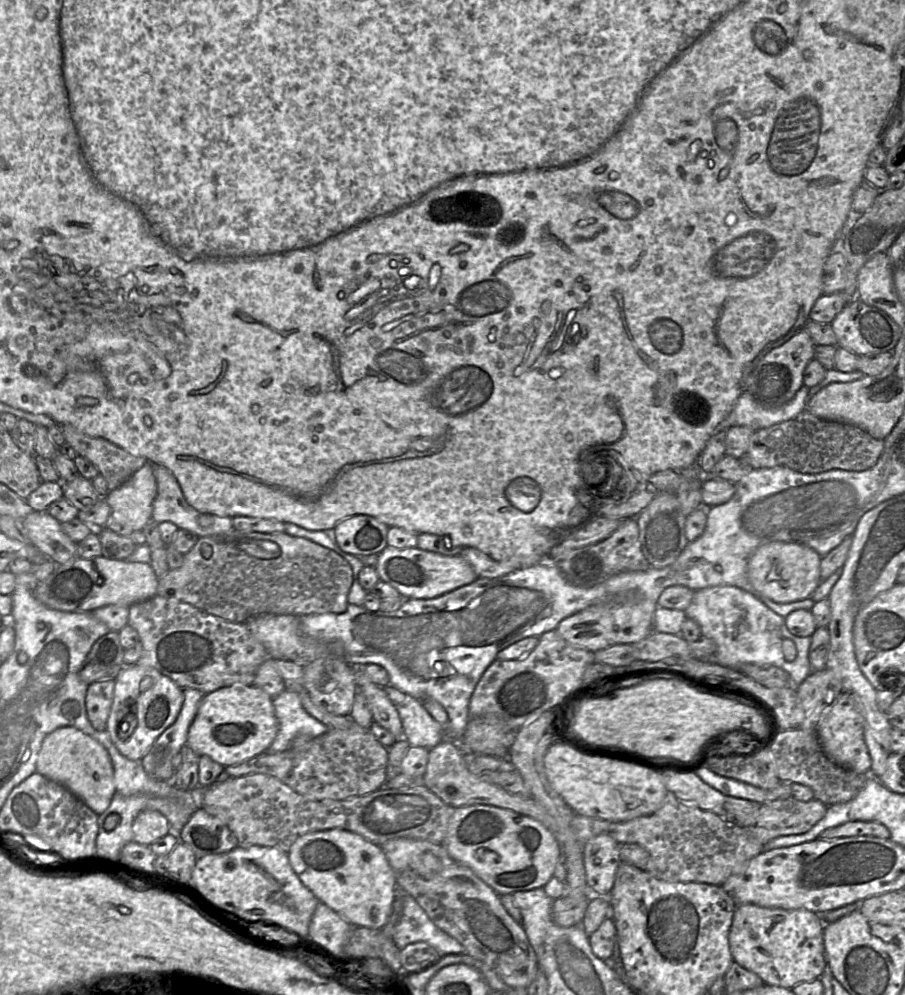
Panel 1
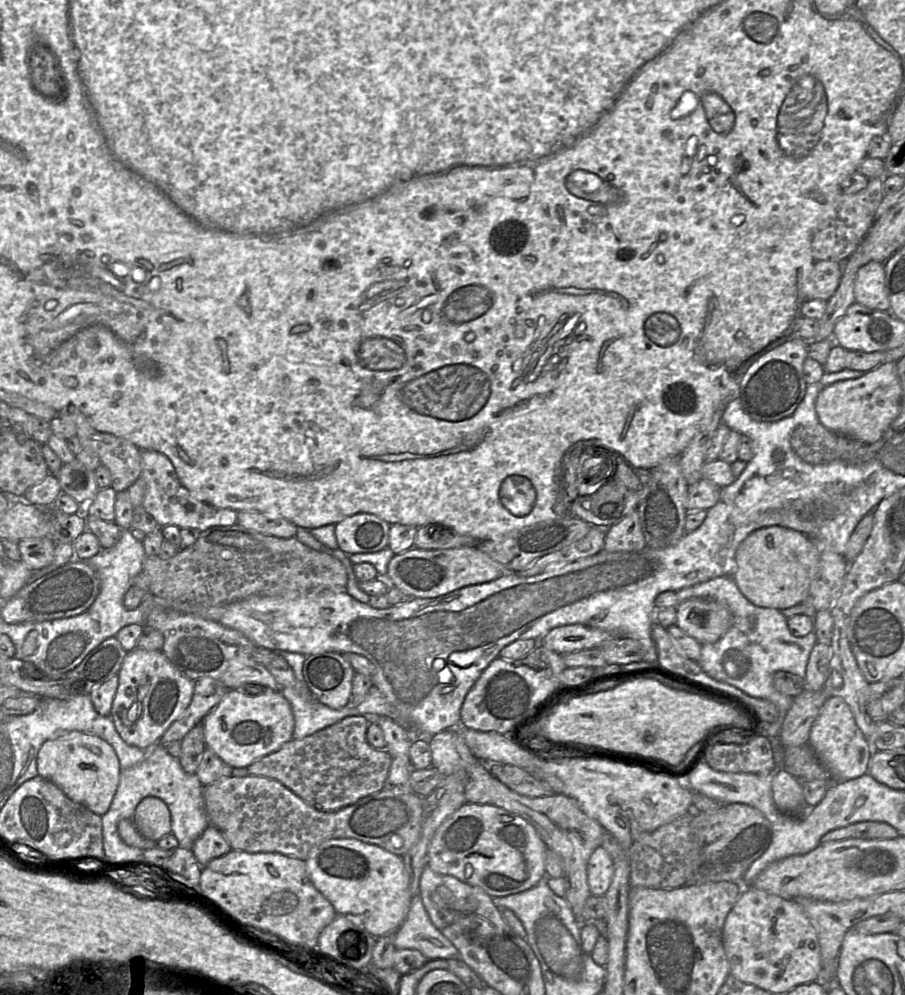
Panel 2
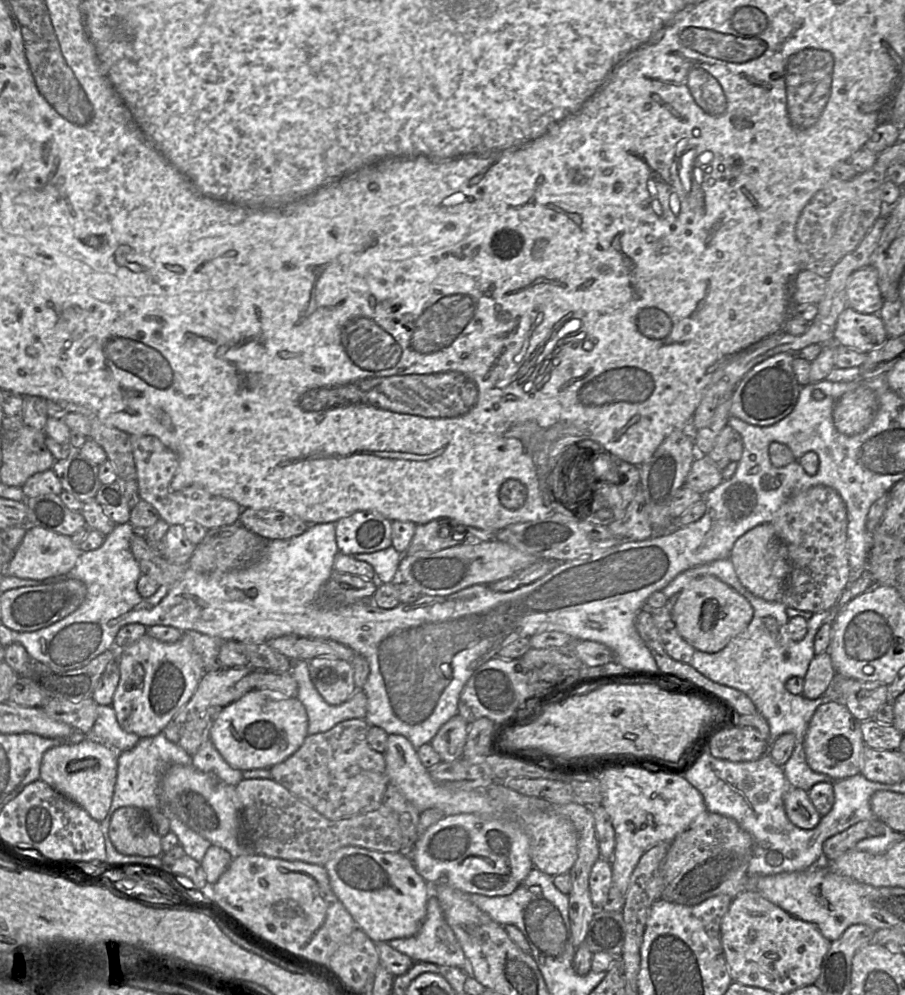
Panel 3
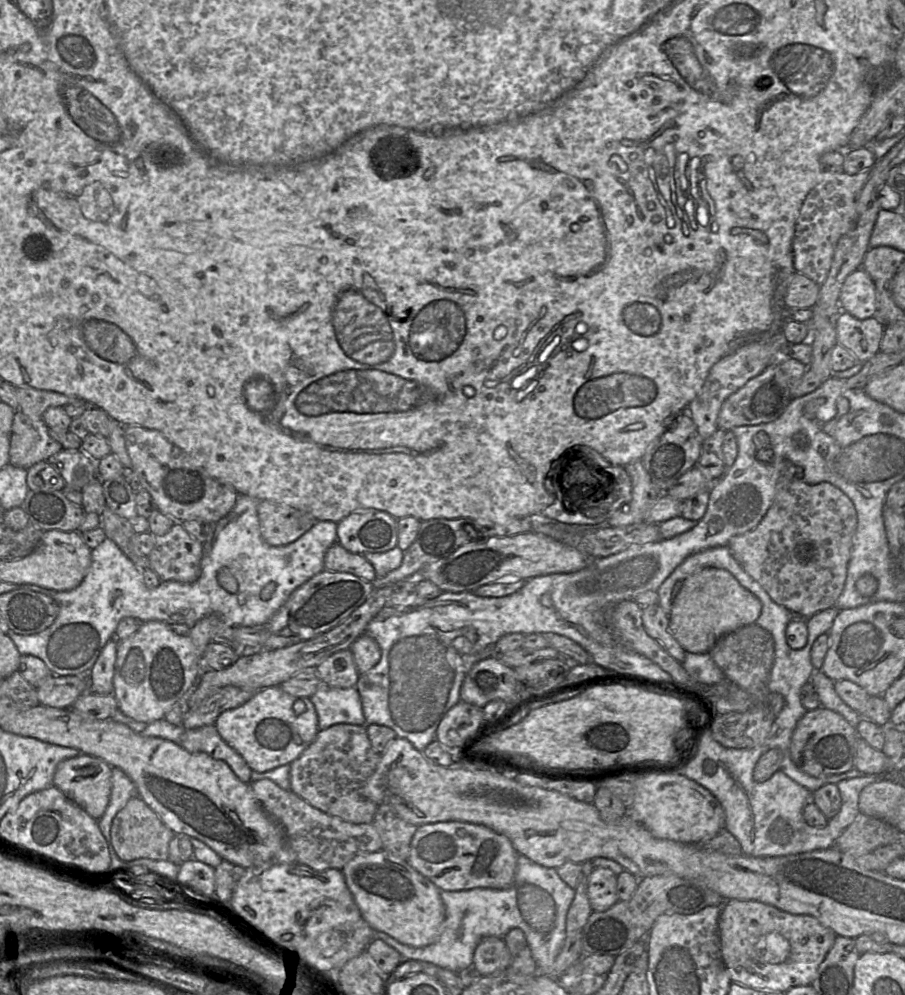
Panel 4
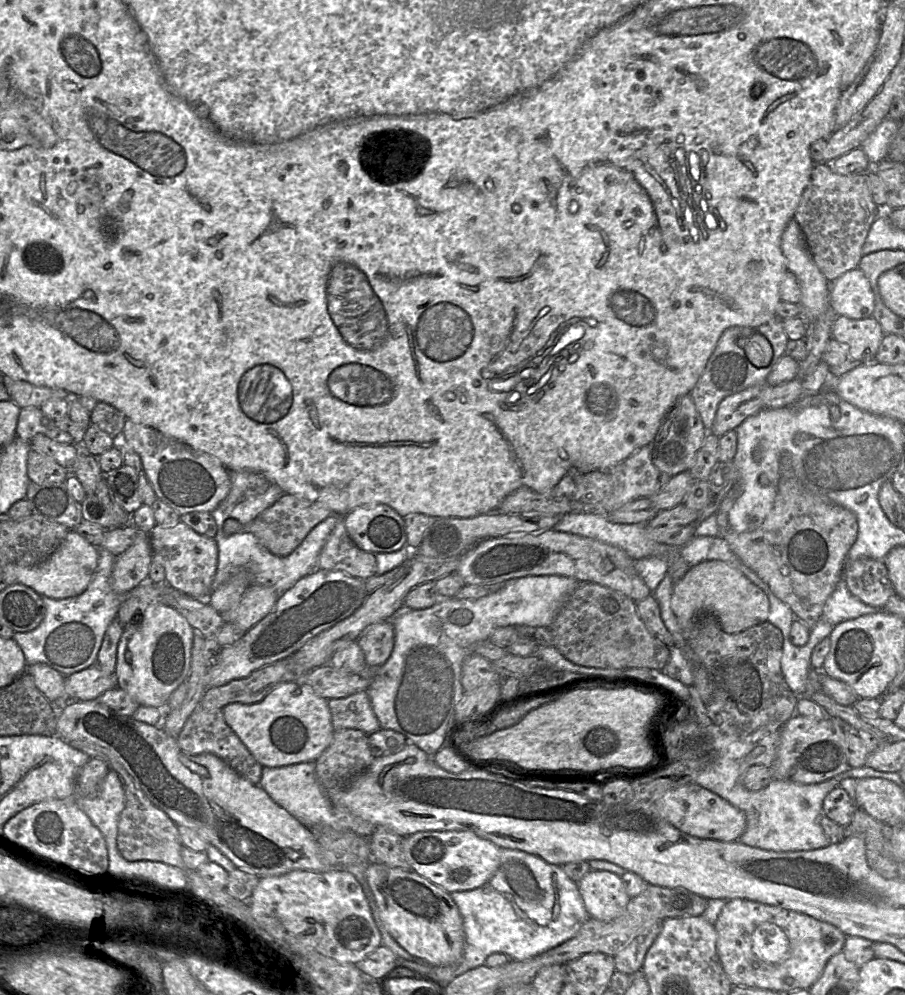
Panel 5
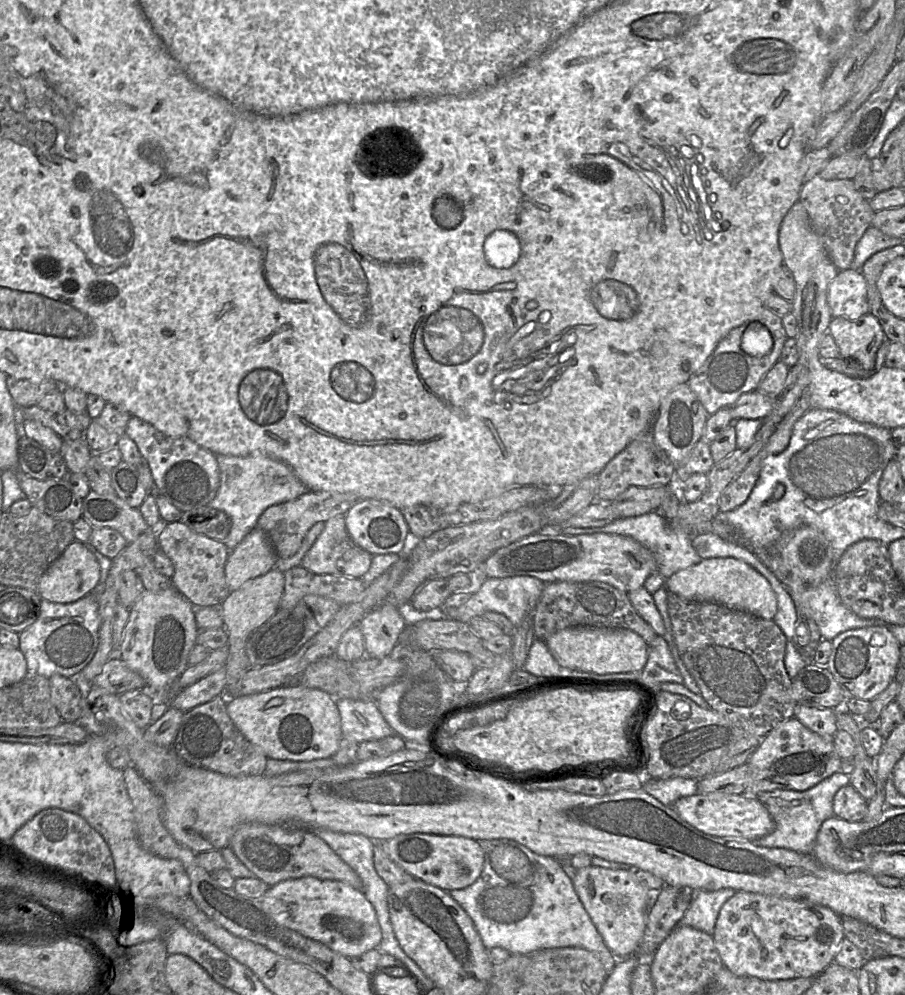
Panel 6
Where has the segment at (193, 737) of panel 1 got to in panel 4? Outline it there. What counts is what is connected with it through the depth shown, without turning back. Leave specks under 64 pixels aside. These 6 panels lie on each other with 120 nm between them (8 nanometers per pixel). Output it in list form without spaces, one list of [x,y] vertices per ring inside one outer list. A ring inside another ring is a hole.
[[[280,686],[257,691],[241,706],[221,713],[214,725],[222,739],[257,772],[290,764],[312,744],[320,731],[317,712],[311,700],[290,695]]]

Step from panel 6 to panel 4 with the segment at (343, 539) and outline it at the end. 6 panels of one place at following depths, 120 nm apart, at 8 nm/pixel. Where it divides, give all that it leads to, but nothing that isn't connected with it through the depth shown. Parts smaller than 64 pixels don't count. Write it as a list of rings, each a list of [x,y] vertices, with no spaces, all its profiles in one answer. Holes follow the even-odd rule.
[[[337,541],[325,554],[324,567],[332,572],[351,573],[370,582],[376,580],[373,565],[363,555],[349,552]]]

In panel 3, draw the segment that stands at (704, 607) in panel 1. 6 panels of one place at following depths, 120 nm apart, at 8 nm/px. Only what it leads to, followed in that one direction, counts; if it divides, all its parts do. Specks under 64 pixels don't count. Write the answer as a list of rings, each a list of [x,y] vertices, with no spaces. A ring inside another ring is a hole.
[[[729,558],[693,567],[680,573],[662,592],[670,599],[678,595],[692,580],[702,576],[714,576],[729,585],[749,601],[754,614],[746,629],[730,640],[722,650],[716,653],[695,650],[690,665],[711,681],[739,690],[750,698],[757,713],[761,714],[768,723],[770,730],[768,747],[772,747],[777,738],[784,733],[795,736],[795,749],[783,766],[783,773],[792,788],[808,792],[819,782],[834,784],[836,782],[834,779],[828,775],[816,773],[809,767],[803,745],[810,720],[816,709],[823,704],[823,698],[809,700],[802,695],[793,695],[787,691],[785,683],[791,677],[805,677],[809,664],[815,656],[814,639],[817,631],[823,624],[832,623],[836,608],[813,613],[811,619],[807,620],[808,630],[805,637],[800,641],[794,641],[787,630],[790,619],[786,613],[787,607],[781,601],[766,601],[749,592],[741,584]]]

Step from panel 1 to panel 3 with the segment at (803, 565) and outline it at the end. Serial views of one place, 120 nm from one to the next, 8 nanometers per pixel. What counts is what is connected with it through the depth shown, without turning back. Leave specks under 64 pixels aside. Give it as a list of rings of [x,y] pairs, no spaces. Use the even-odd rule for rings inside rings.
[[[764,523],[742,535],[730,553],[735,572],[741,584],[753,595],[766,601],[781,601],[790,563],[785,546],[777,539],[771,523]]]

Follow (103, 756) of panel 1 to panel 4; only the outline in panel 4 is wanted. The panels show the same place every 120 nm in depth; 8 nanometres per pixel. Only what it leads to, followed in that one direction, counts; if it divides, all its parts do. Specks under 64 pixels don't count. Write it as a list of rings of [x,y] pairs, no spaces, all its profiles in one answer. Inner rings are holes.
[[[80,754],[59,763],[56,768],[53,786],[63,792],[91,817],[99,820],[110,800],[112,767],[104,760],[88,754]]]

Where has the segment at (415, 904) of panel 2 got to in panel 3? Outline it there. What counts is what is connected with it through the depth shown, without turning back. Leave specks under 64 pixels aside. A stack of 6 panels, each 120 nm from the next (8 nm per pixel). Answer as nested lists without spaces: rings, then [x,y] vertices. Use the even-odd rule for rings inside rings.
[[[431,886],[431,895],[427,902],[426,918],[425,918],[419,932],[412,937],[394,939],[394,940],[388,941],[387,943],[391,947],[393,947],[395,950],[409,956],[414,962],[421,961],[421,962],[433,963],[433,964],[436,964],[439,966],[462,967],[468,976],[473,976],[472,970],[471,970],[471,965],[468,963],[468,961],[464,955],[464,952],[461,948],[461,945],[459,944],[453,930],[446,922],[443,911],[440,907],[437,897],[432,894],[432,886]]]

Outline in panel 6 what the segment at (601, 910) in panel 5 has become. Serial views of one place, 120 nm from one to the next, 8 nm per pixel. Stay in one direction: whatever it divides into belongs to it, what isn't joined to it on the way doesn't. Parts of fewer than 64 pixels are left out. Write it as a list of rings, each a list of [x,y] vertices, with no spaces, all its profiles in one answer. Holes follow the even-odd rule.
[[[594,865],[573,871],[572,884],[591,921],[611,952],[618,959],[634,955],[644,934],[646,915],[652,903],[652,892],[658,891],[649,891],[637,883],[625,869],[608,869]]]

